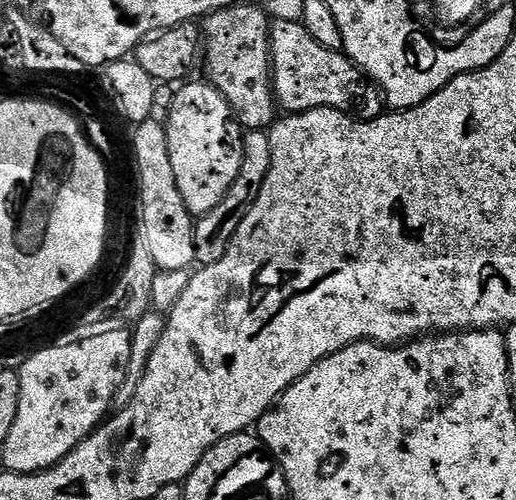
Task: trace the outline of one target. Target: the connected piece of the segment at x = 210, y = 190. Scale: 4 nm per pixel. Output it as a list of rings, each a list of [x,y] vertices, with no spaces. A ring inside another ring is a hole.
[[[207,80],[190,82],[176,89],[180,90],[171,102],[165,125],[177,192],[181,192],[181,200],[185,200],[185,208],[189,208],[191,215],[202,216],[221,204],[225,192],[229,192],[241,172],[244,131],[216,86]]]

